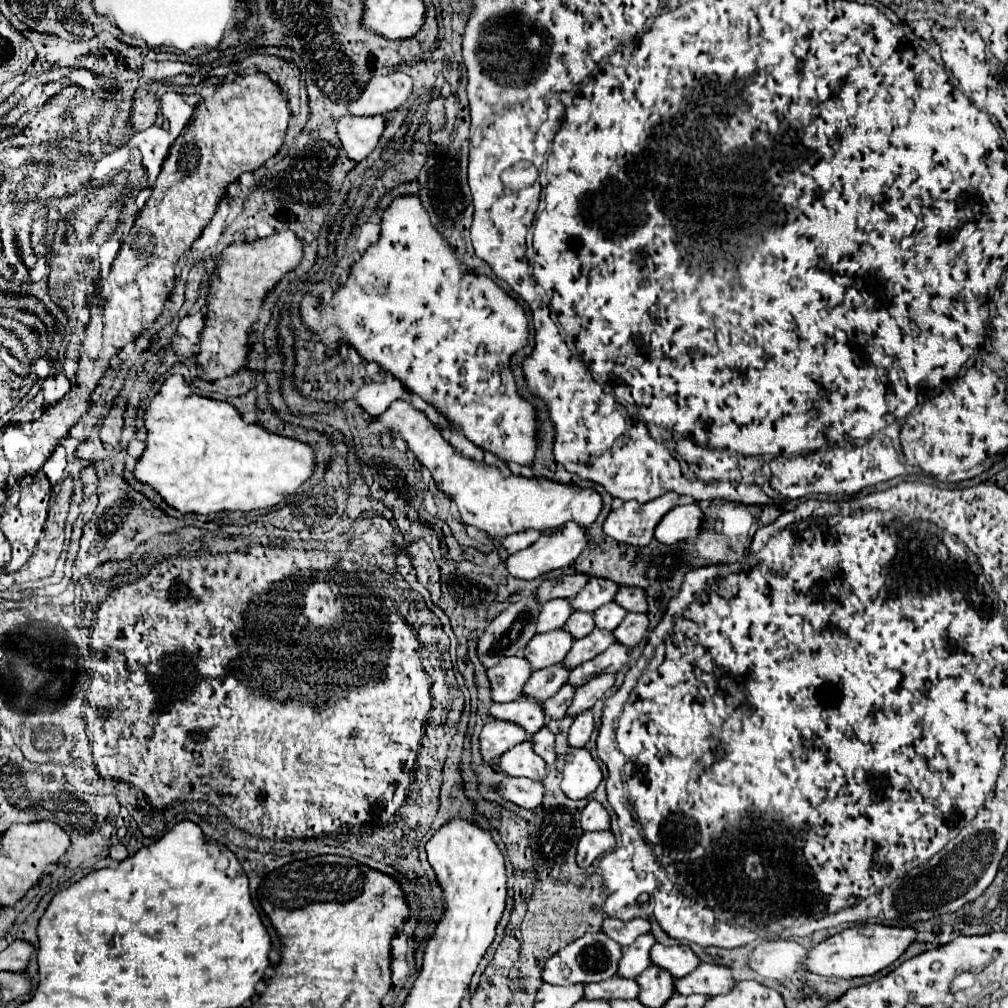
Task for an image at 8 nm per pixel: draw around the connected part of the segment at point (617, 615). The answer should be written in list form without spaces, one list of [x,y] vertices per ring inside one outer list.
[[[614,600],[610,604],[604,604],[602,608],[598,608],[594,612],[594,620],[596,620],[596,626],[598,628],[604,628],[604,630],[614,630],[626,616],[628,612],[620,606],[620,604],[614,604]]]

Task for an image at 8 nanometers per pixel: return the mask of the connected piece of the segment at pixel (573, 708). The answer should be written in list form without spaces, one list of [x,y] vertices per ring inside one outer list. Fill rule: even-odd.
[[[594,676],[594,680],[588,680],[586,684],[582,684],[582,688],[576,690],[574,700],[566,714],[576,716],[576,714],[592,708],[598,700],[602,700],[606,696],[608,690],[614,688],[614,682],[616,682],[616,676]]]

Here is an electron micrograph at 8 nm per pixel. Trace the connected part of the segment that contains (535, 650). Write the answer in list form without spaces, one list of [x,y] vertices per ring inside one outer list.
[[[556,628],[554,632],[536,634],[524,648],[524,656],[530,660],[534,670],[540,670],[552,664],[560,664],[570,652],[572,642],[574,638],[564,632],[564,628]]]

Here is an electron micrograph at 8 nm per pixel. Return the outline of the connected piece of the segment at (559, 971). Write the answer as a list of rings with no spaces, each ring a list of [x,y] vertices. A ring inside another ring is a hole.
[[[590,932],[574,940],[572,944],[568,944],[566,948],[562,948],[558,954],[554,954],[546,962],[542,978],[548,984],[562,984],[562,986],[570,986],[576,982],[582,982],[582,984],[602,982],[616,976],[620,958],[622,958],[622,946],[618,942],[610,940],[610,936],[604,936],[604,932],[594,932],[594,934]]]

